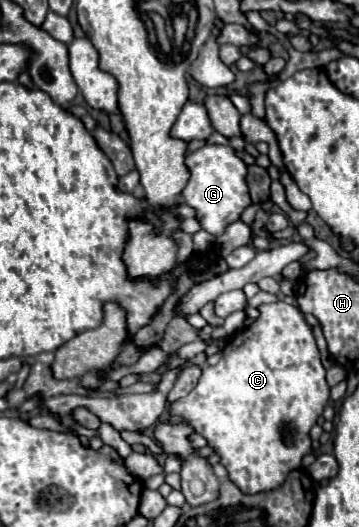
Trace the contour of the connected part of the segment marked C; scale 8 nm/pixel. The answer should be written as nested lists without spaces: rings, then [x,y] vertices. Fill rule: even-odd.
[[[271,302],[271,304],[261,304],[257,306],[257,312],[259,316],[255,318],[255,322],[251,322],[249,326],[245,326],[241,332],[237,332],[225,346],[223,350],[223,356],[219,360],[217,366],[203,366],[203,374],[197,382],[197,386],[193,388],[191,394],[187,394],[185,398],[169,404],[169,418],[175,422],[175,420],[187,420],[197,434],[205,436],[209,440],[209,446],[213,446],[217,450],[217,454],[221,456],[221,462],[223,466],[227,468],[229,472],[229,478],[247,494],[255,494],[255,492],[261,492],[261,490],[273,490],[277,488],[279,484],[283,484],[285,476],[293,470],[293,468],[301,468],[301,460],[305,454],[309,454],[311,450],[311,438],[309,438],[309,430],[311,426],[317,422],[317,418],[323,414],[323,408],[325,404],[329,402],[329,384],[325,380],[325,368],[321,364],[321,352],[317,348],[317,340],[313,336],[313,330],[311,326],[305,322],[305,314],[301,312],[301,308],[293,306],[293,304],[287,304],[287,302]]]

